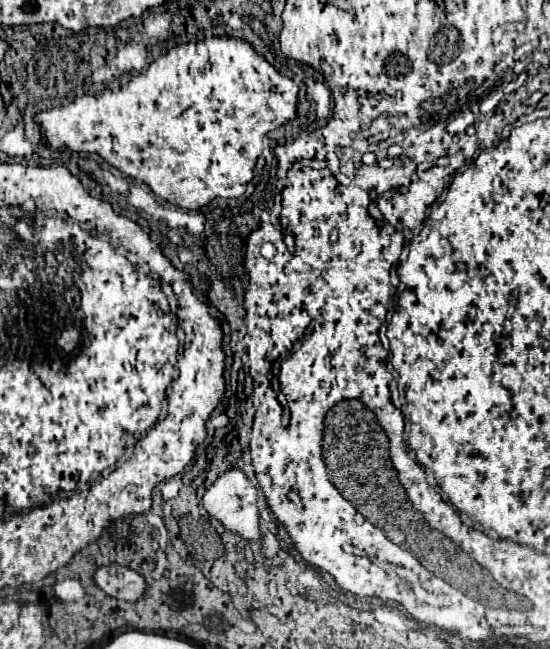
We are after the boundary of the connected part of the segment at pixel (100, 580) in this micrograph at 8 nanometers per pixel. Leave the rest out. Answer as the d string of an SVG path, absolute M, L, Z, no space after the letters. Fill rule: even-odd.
M119 564L101 566L95 572L95 584L105 594L127 600L127 602L137 602L143 596L143 592L147 590L147 582L141 574L137 574L125 566L119 566Z

